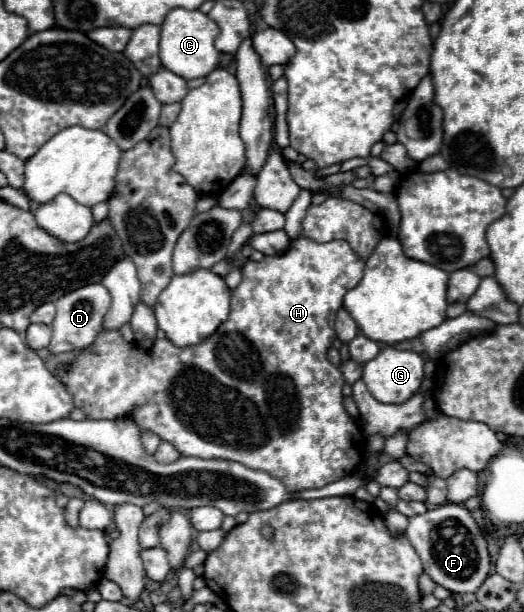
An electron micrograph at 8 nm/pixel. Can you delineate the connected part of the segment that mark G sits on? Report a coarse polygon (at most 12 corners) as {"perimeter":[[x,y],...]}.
{"perimeter":[[385,346],[363,366],[383,404],[403,404],[421,388],[425,360]]}

